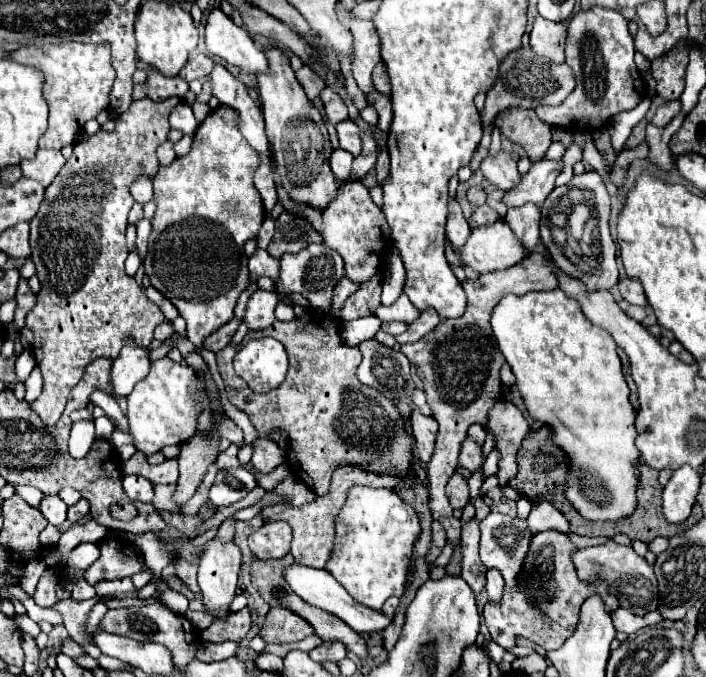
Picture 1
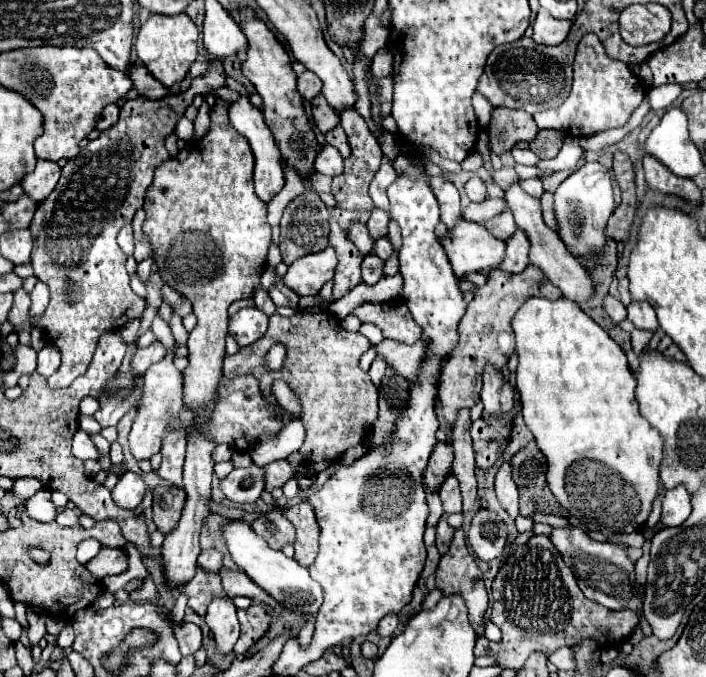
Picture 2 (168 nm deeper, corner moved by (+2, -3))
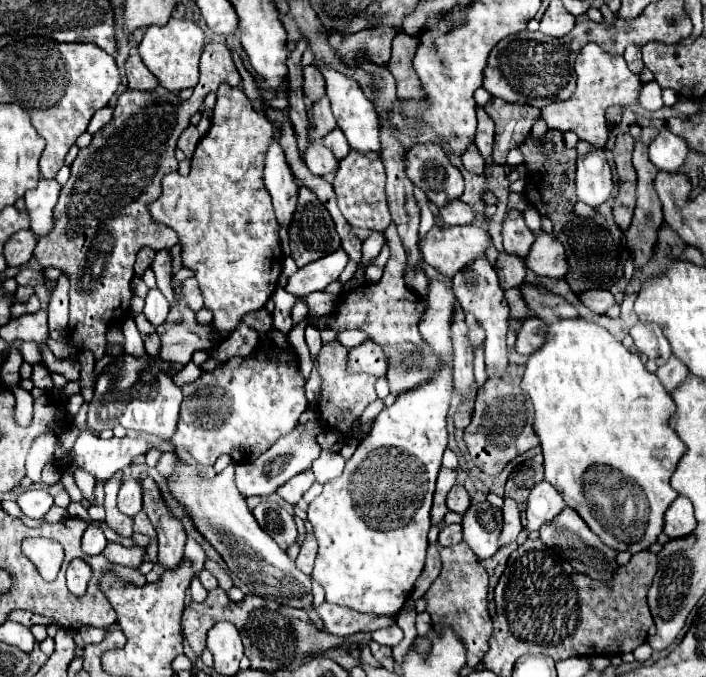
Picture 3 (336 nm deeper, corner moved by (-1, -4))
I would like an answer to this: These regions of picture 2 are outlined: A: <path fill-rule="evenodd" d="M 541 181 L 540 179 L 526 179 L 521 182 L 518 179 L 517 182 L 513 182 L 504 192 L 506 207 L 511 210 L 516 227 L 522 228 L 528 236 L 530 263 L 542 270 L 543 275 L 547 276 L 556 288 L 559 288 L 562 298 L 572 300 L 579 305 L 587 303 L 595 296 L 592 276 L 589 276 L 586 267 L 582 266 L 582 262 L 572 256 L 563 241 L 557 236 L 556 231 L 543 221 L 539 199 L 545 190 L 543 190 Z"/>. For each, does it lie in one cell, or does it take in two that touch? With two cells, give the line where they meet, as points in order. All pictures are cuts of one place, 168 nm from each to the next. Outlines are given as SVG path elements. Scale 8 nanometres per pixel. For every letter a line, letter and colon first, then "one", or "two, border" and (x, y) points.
A: two, border (521, 182), (522, 189), (538, 199)

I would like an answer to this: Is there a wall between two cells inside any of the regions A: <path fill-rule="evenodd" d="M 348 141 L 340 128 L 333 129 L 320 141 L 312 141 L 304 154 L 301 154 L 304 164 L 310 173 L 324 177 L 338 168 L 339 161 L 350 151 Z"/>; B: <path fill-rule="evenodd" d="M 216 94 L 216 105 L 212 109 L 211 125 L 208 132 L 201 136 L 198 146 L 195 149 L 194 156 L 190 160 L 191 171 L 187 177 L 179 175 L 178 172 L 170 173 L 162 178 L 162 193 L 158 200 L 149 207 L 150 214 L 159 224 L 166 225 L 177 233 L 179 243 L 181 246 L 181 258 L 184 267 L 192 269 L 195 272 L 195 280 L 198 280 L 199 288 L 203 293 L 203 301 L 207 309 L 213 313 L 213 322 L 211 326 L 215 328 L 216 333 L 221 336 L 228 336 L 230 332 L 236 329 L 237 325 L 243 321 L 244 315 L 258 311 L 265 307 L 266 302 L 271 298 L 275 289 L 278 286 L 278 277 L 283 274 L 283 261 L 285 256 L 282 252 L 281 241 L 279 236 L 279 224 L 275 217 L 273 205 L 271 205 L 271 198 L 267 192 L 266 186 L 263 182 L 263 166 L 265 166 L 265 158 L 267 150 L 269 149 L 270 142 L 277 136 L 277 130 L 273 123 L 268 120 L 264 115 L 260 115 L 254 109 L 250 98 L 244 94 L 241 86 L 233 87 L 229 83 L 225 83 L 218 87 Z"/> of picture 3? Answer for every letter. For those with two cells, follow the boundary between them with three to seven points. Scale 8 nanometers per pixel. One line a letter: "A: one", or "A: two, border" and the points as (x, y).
A: two, border (320, 142), (331, 151), (338, 162)
B: one

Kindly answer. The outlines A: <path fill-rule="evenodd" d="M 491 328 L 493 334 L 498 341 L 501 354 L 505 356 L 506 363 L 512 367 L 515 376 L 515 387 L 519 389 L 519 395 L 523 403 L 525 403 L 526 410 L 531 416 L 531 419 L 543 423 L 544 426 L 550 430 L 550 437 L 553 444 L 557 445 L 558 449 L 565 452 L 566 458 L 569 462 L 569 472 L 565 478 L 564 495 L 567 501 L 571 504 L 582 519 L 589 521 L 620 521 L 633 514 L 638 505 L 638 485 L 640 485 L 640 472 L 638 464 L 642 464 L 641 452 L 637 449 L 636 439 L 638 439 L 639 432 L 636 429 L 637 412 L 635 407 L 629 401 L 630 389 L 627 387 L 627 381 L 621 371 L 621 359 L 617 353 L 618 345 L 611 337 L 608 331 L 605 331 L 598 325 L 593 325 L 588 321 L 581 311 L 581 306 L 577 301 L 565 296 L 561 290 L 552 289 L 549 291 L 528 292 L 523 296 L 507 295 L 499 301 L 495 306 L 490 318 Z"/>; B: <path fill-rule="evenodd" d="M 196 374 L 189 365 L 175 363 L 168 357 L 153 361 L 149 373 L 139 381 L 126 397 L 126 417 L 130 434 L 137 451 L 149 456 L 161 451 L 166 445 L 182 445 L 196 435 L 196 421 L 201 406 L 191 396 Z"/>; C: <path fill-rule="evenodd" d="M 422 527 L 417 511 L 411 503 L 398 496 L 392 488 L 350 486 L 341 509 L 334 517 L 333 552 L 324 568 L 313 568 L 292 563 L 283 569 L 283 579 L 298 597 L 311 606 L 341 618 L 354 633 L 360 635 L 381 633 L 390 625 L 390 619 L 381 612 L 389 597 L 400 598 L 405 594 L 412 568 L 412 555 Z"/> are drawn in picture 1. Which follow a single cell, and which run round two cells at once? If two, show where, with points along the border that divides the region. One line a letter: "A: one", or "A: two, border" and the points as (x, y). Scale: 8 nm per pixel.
A: one
B: one
C: two, border (324, 567), (358, 602), (372, 609), (380, 610)

